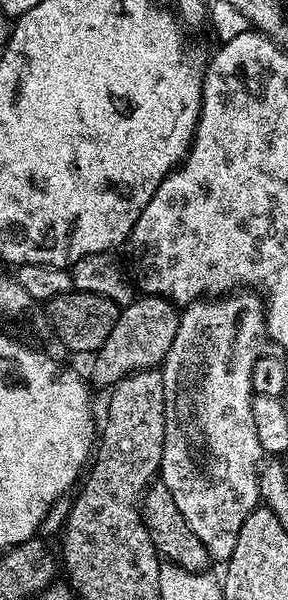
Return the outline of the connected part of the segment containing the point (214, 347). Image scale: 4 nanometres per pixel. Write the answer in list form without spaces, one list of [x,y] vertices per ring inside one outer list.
[[[239,289],[221,297],[199,299],[181,312],[176,341],[172,341],[172,349],[168,349],[166,360],[160,365],[164,381],[164,453],[160,482],[168,485],[168,493],[172,493],[180,513],[184,513],[184,521],[188,521],[192,533],[200,537],[214,561],[232,557],[236,537],[240,537],[240,525],[244,525],[248,513],[260,503],[258,476],[264,452],[254,420],[254,364],[260,358],[258,342],[266,334],[264,303],[253,290]]]

